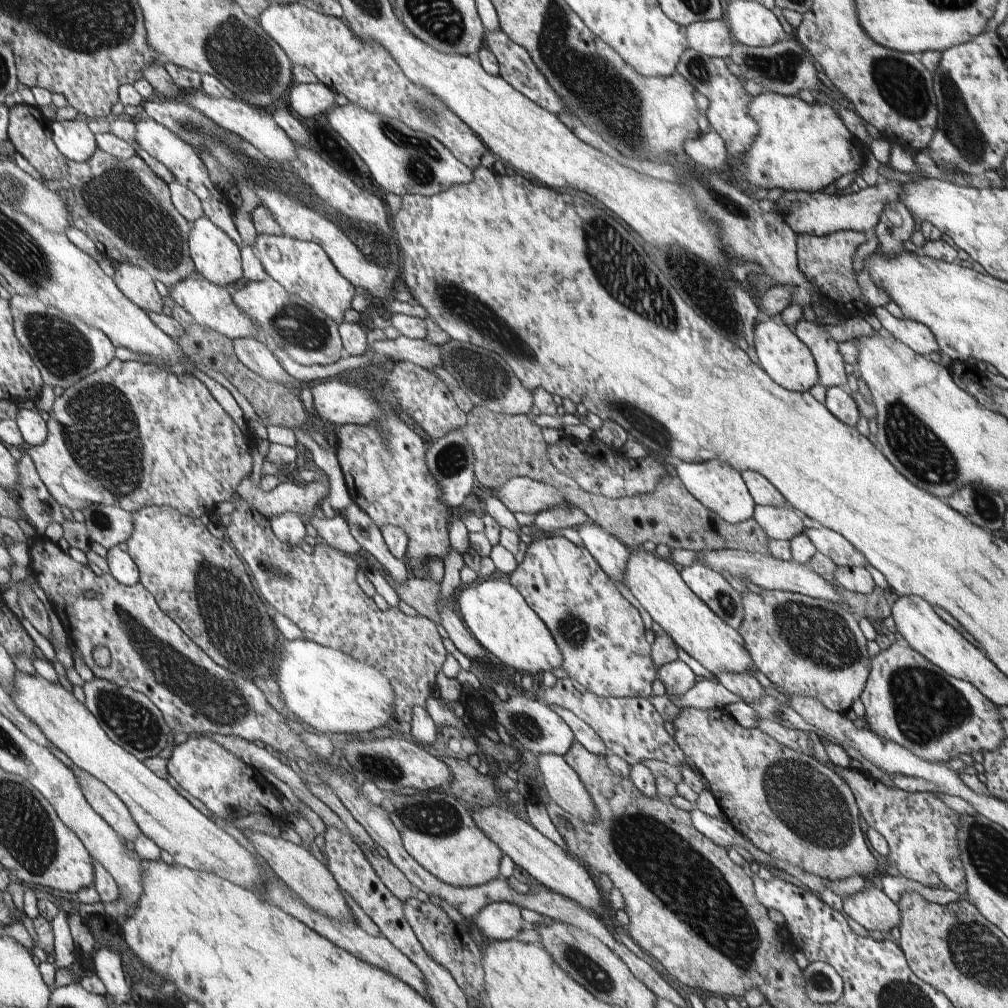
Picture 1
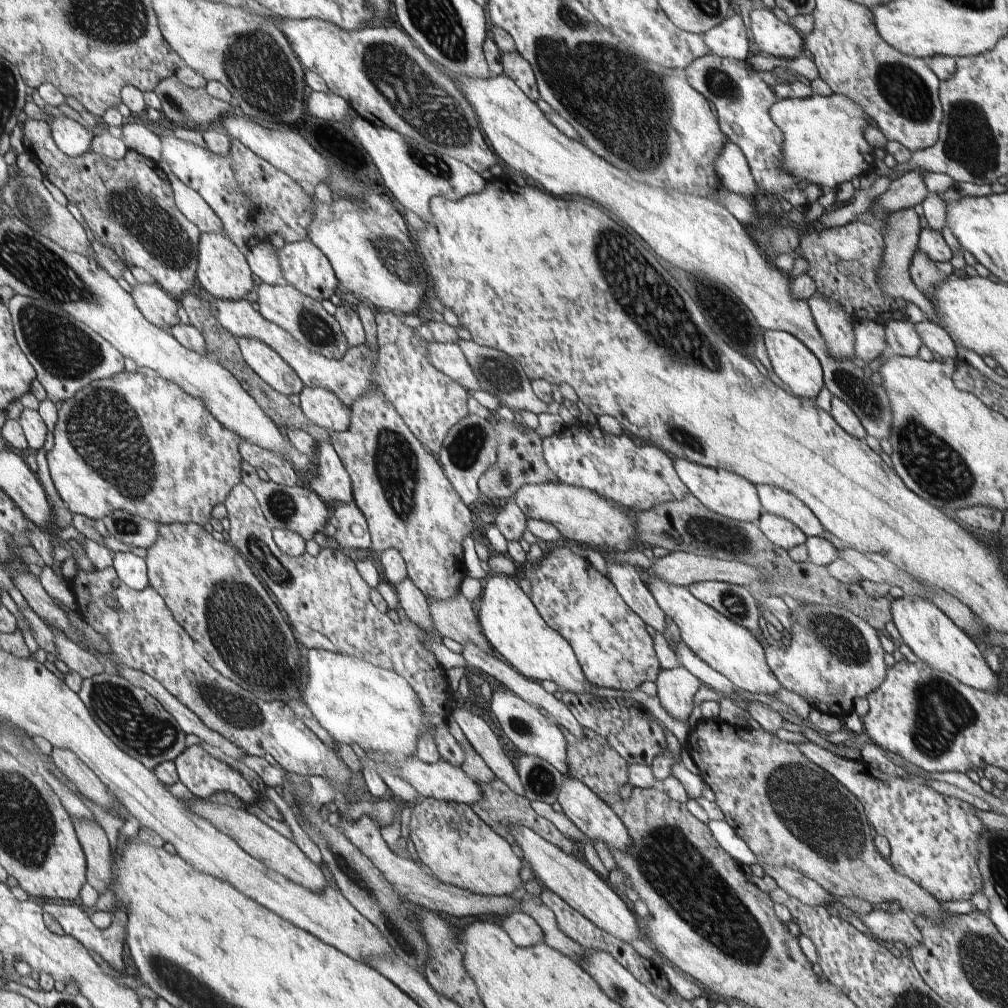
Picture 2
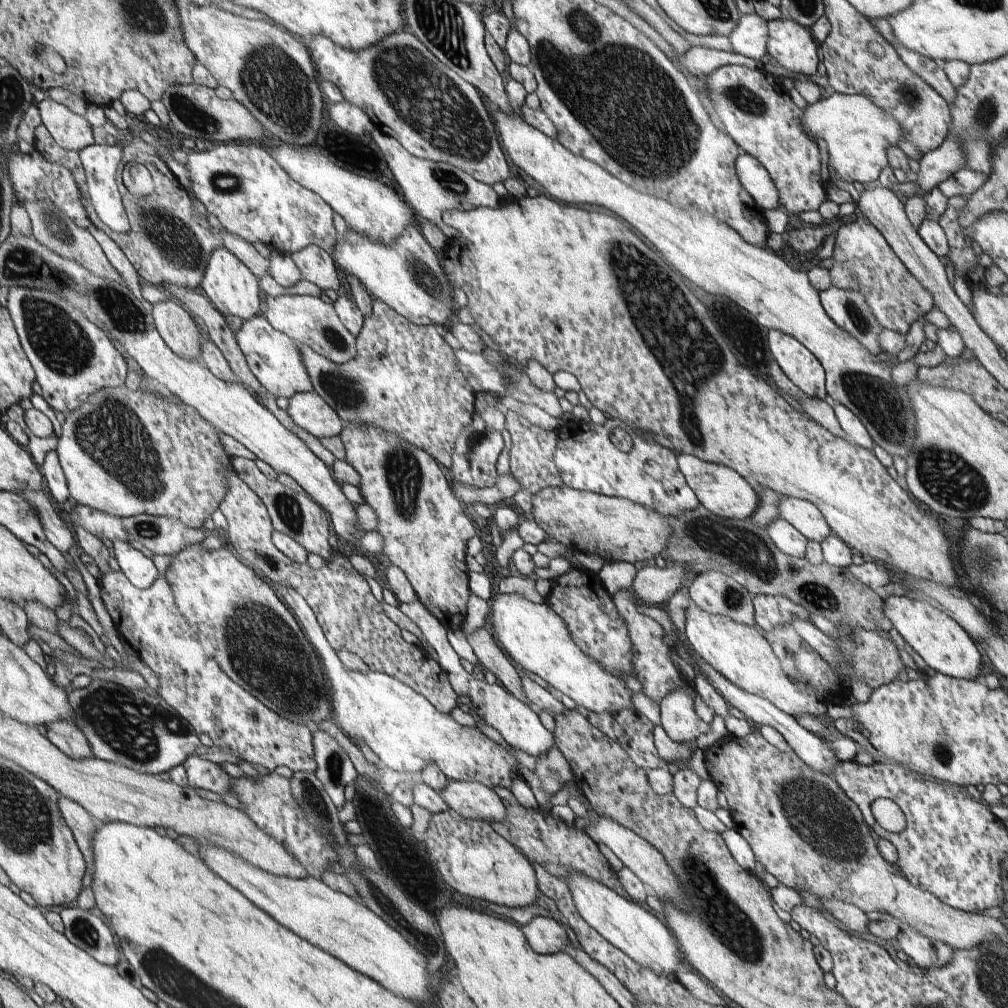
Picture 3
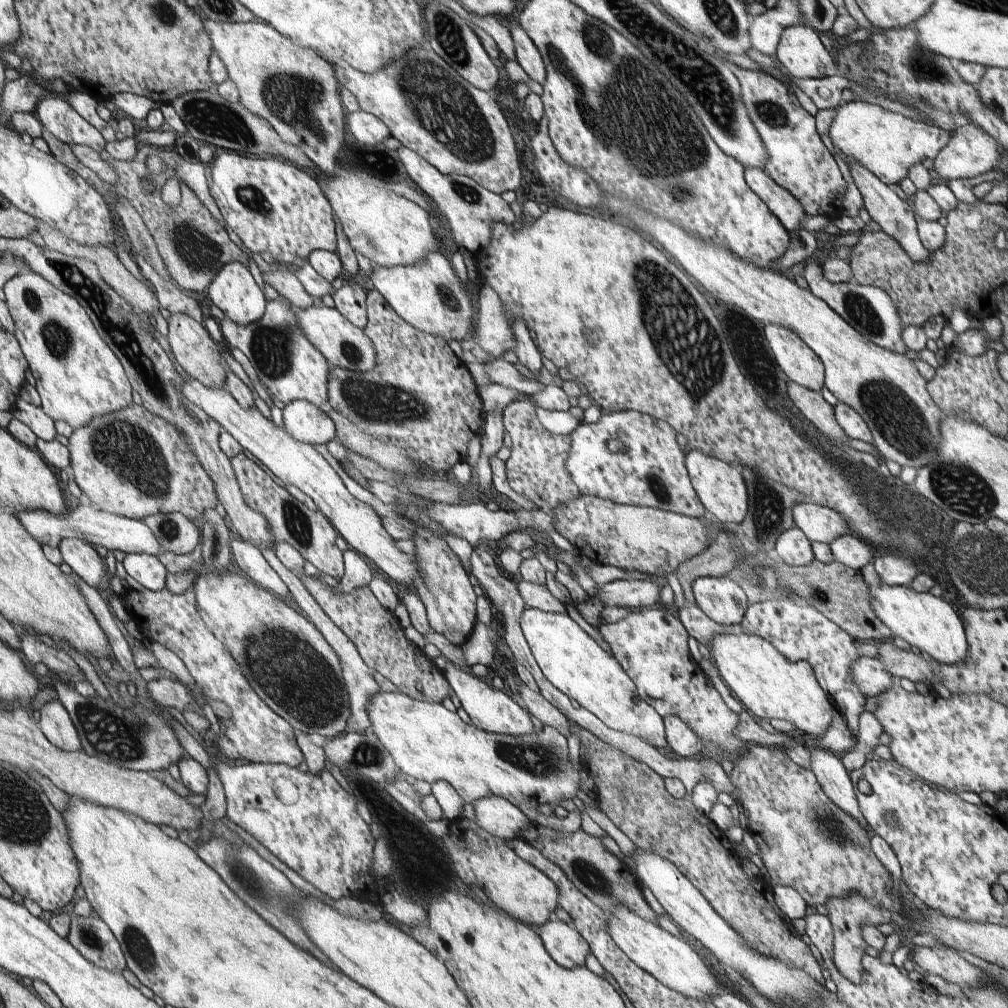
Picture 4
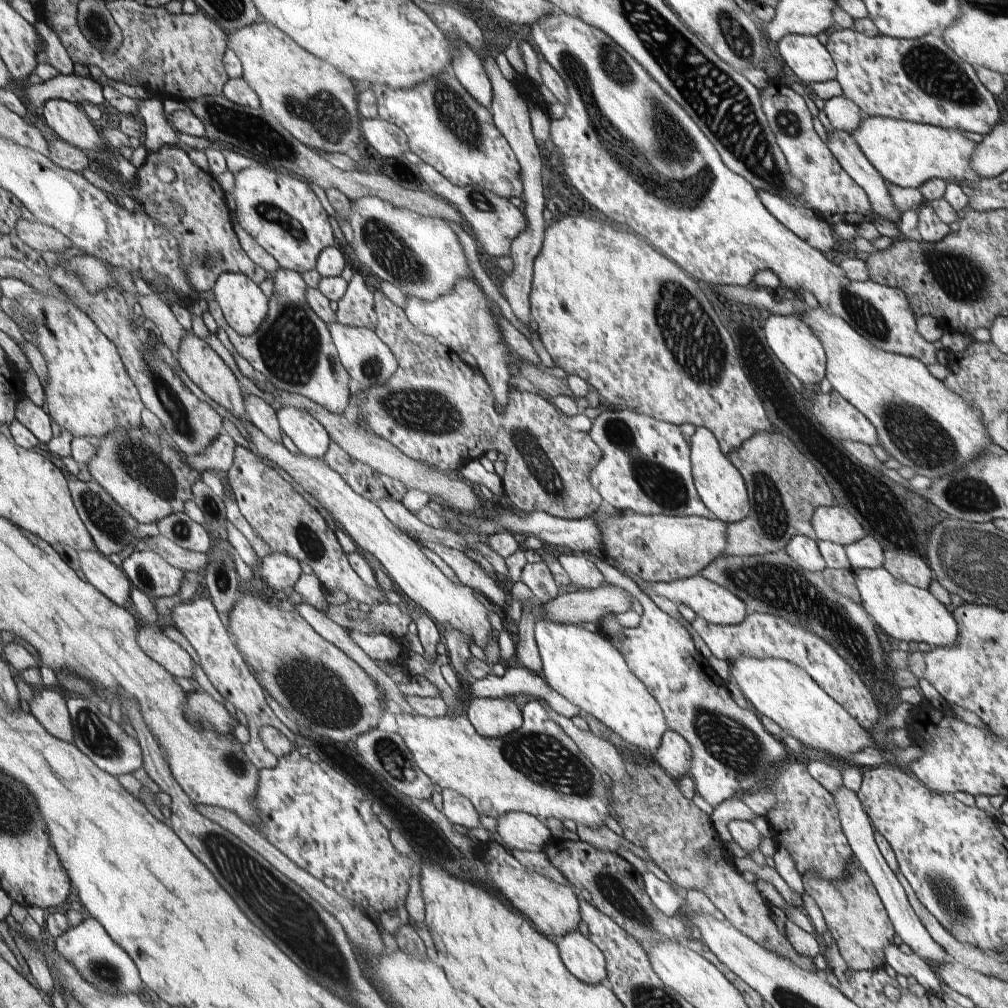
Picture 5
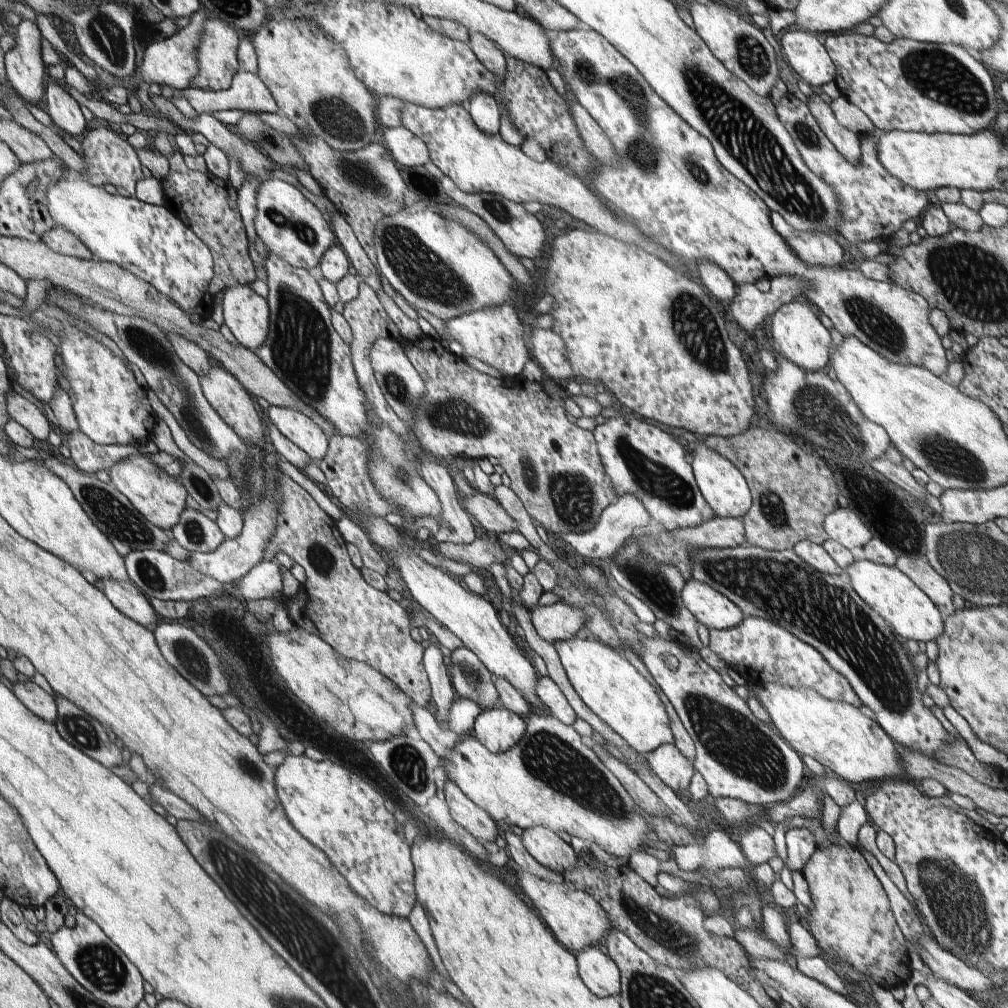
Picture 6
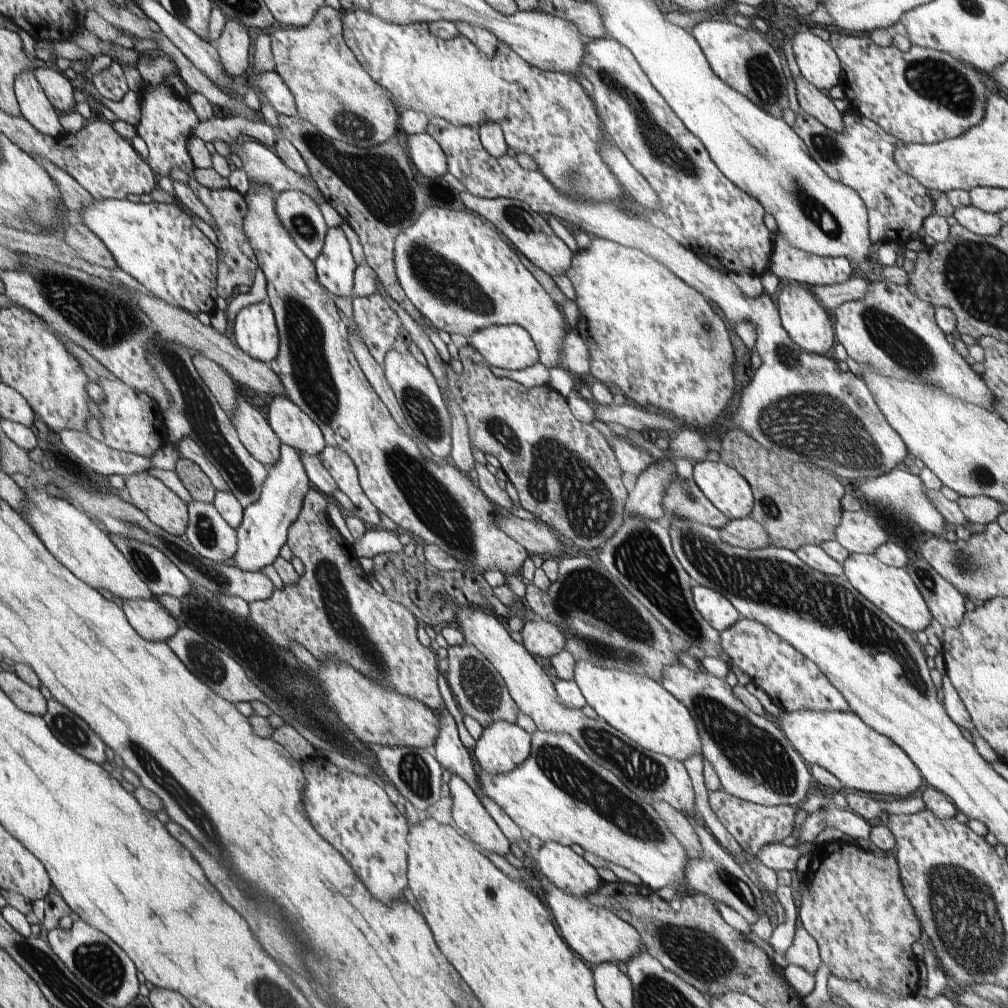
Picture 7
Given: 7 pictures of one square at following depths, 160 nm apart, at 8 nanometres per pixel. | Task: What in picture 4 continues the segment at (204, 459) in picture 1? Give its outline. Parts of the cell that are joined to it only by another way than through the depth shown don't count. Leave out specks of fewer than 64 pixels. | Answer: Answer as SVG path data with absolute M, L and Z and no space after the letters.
M134 403L122 411L93 418L90 424L74 430L69 440L73 478L83 491L83 499L101 511L140 520L158 513L181 512L199 526L204 512L214 509L220 501L210 474L204 470L184 435L173 424L153 415L144 406Z

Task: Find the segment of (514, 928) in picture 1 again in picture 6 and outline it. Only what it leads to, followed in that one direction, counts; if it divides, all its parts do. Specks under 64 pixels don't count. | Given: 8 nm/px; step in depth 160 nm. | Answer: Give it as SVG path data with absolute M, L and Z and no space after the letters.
M598 946L586 947L584 950L577 952L577 963L582 979L585 979L585 985L589 987L595 995L599 997L615 997L617 998L621 991L621 972L617 964L602 953Z

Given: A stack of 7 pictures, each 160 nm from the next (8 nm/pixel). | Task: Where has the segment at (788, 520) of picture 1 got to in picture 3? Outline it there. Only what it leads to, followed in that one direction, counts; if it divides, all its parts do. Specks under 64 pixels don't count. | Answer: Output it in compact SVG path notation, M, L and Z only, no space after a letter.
M778 518L767 526L771 541L784 553L791 557L804 558L807 538L787 520Z

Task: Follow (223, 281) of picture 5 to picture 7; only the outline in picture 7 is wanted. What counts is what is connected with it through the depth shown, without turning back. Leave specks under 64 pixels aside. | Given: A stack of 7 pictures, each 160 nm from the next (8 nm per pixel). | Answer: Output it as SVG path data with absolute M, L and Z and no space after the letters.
M266 300L264 304L257 303L242 308L234 320L232 330L234 330L234 342L246 352L248 356L266 364L276 360L278 353L280 353L281 346L280 331L277 327L273 307L268 306Z

